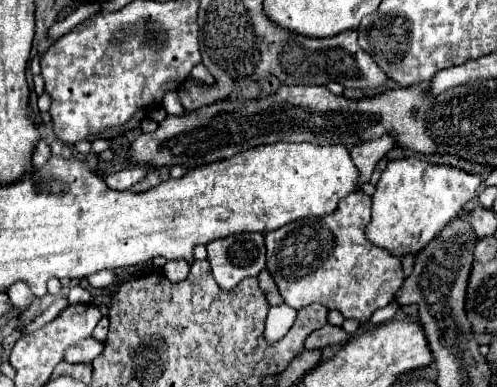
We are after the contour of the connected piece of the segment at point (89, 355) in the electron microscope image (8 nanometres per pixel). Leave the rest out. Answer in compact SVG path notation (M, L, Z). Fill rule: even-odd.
M86 338L80 344L76 344L74 348L68 348L64 360L66 362L74 362L74 364L76 362L90 364L90 362L94 362L102 354L102 350L104 350L104 342L100 342L96 338Z

